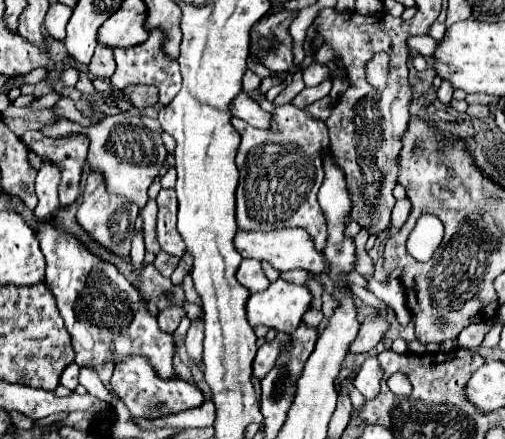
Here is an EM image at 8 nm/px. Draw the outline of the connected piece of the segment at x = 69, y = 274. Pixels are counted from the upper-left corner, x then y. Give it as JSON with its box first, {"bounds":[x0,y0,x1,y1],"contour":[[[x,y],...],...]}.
{"bounds":[34,161,174,385],"contour":[[[42,161],[36,175],[36,195],[38,205],[34,209],[40,225],[40,247],[46,257],[46,285],[56,297],[58,311],[64,319],[68,333],[72,335],[72,347],[76,353],[76,363],[98,371],[102,383],[106,385],[112,377],[112,367],[120,355],[144,355],[156,367],[158,375],[174,375],[172,355],[174,343],[168,333],[158,327],[158,321],[146,311],[144,299],[138,289],[110,263],[100,261],[86,251],[72,235],[66,231],[46,225],[52,211],[60,207],[58,187],[60,187],[60,167],[52,161]]]}

